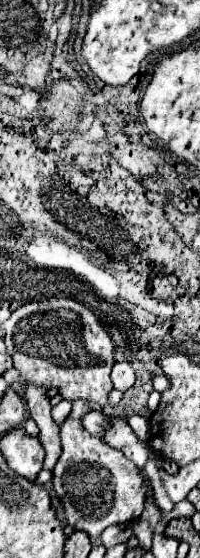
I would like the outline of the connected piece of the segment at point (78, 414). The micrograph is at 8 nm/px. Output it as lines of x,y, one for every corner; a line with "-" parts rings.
72,401
72,413
60,427
62,455
54,467
52,487
64,505
68,525
78,531
86,531
90,537
100,537
106,527
128,525
140,517
146,489
138,467
120,449
104,443
100,437
92,437
84,429
82,417
86,413
88,401

